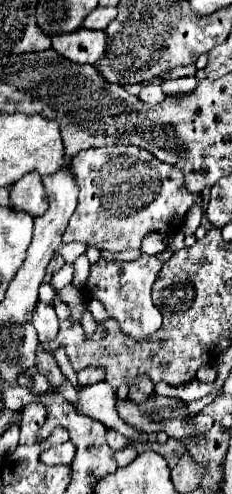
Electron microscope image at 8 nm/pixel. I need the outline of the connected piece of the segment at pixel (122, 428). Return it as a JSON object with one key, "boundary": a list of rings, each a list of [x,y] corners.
{"boundary":[[[96,383],[90,387],[84,387],[78,391],[80,401],[76,403],[76,409],[82,411],[82,415],[90,415],[104,423],[108,429],[116,429],[118,433],[126,435],[132,441],[142,441],[142,435],[130,425],[126,425],[116,411],[116,397],[114,389],[108,383]]]}

